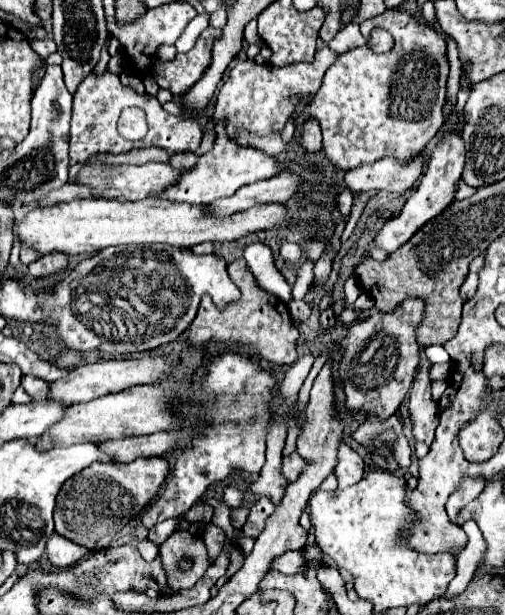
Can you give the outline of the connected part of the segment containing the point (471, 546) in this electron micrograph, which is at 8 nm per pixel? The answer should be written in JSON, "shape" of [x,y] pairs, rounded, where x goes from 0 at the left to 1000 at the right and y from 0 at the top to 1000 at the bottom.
{"shape":[[[921,847],[917,863],[925,867],[929,883],[905,906],[905,919],[909,919],[905,938],[885,951],[885,964],[877,964],[877,971],[885,974],[905,971],[905,964],[929,951],[937,928],[949,922],[949,912],[956,912],[956,899],[964,899],[964,883],[956,880],[956,870],[949,867],[949,857],[941,854],[941,847]]]}

